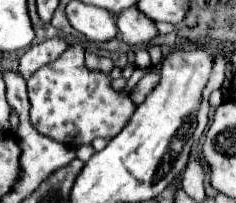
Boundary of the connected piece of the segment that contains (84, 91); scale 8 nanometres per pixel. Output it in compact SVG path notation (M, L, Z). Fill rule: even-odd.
M70 46L58 60L42 66L28 80L30 120L42 134L68 144L80 146L98 136L116 136L134 112L134 102L128 94L114 92L106 74L90 72L84 66L84 50Z

